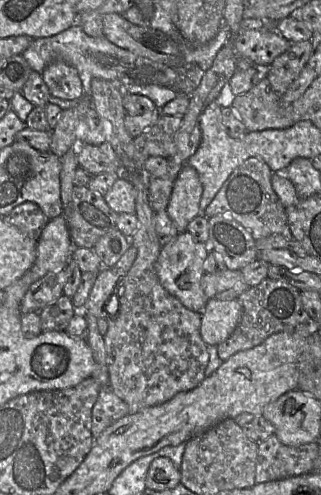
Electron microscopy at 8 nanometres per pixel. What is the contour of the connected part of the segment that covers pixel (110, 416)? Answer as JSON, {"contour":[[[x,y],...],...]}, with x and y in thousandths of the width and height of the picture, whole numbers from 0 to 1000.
{"contour":[[[340,778],[318,780],[287,824],[287,881],[302,885],[336,861],[402,836],[402,822]]]}

